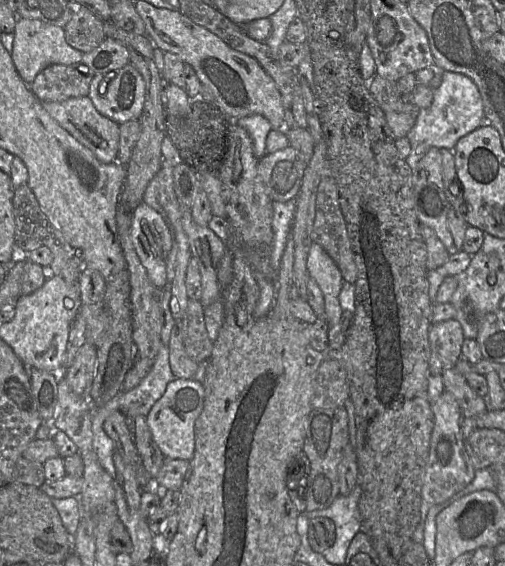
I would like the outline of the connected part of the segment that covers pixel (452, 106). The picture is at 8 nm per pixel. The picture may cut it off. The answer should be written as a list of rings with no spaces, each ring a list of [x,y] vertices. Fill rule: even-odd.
[[[443,71],[440,86],[433,90],[431,106],[420,109],[417,120],[407,135],[411,145],[411,153],[406,162],[412,170],[416,168],[418,162],[430,148],[436,147],[453,151],[460,138],[484,124],[489,124],[485,120],[478,88],[469,77],[456,72]]]

